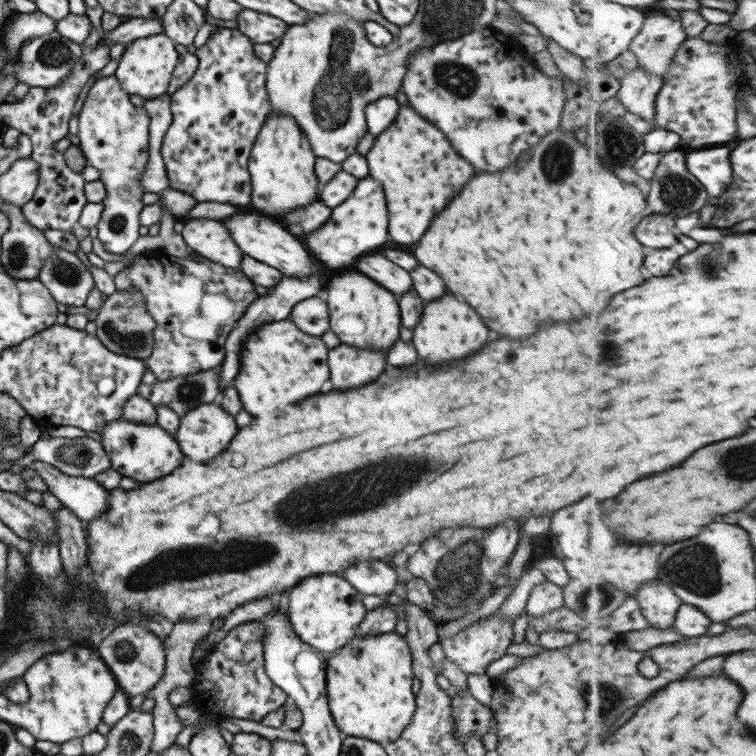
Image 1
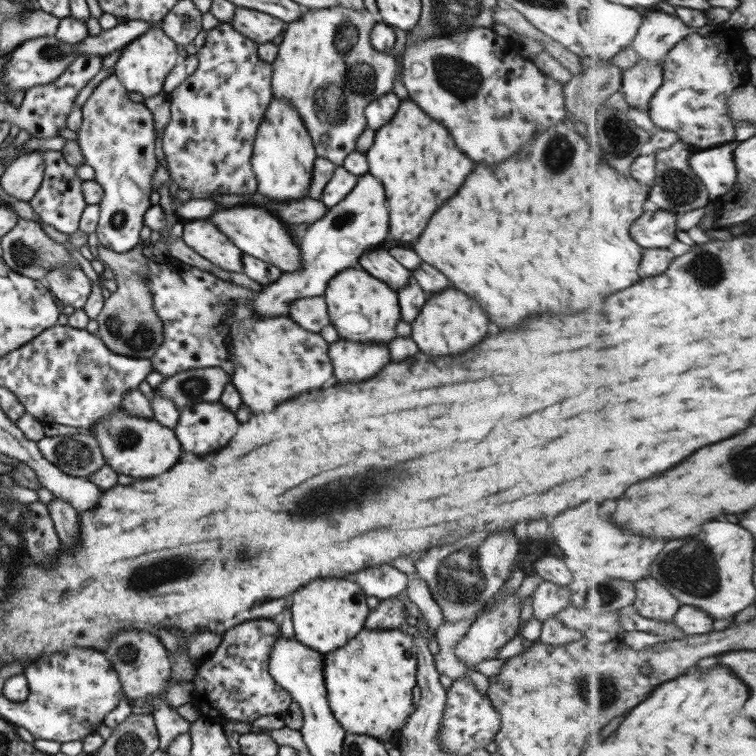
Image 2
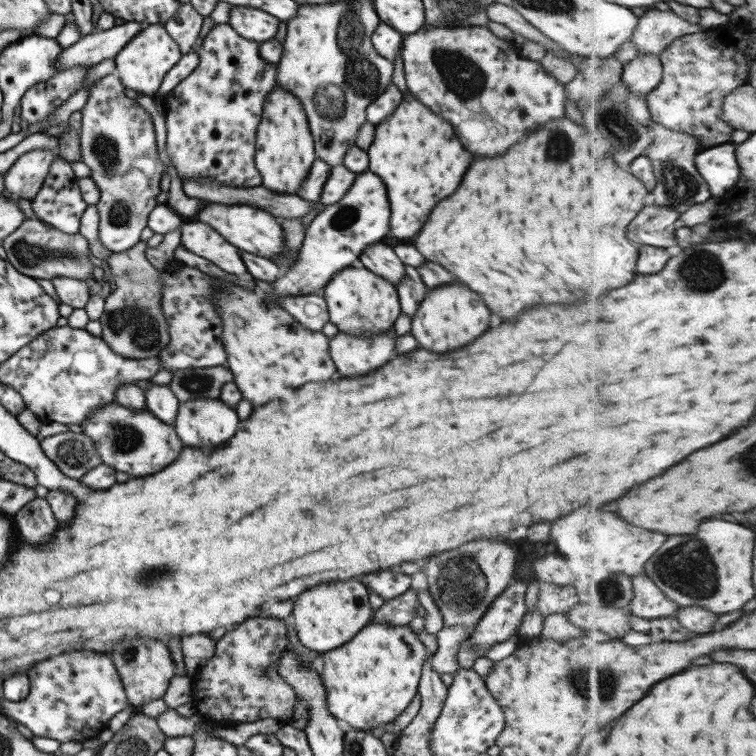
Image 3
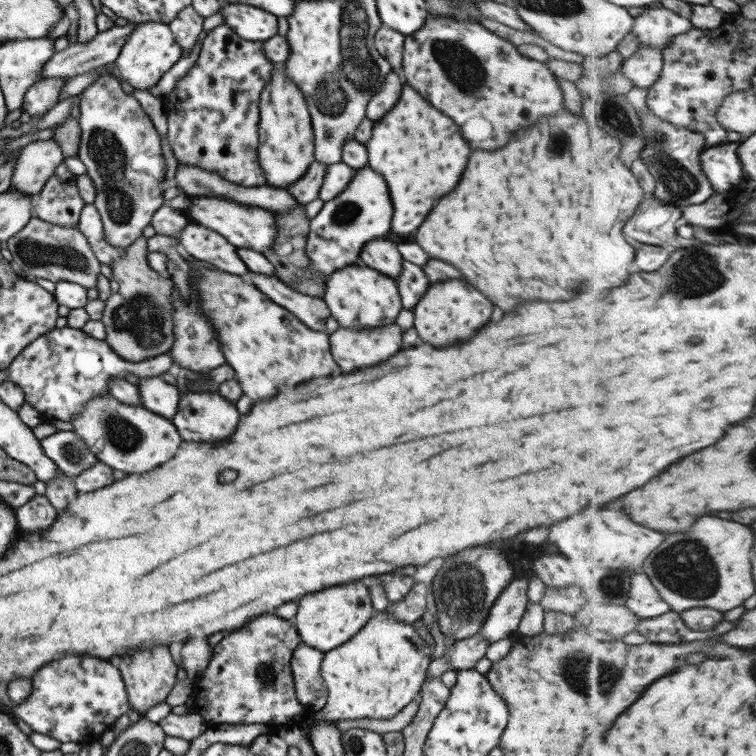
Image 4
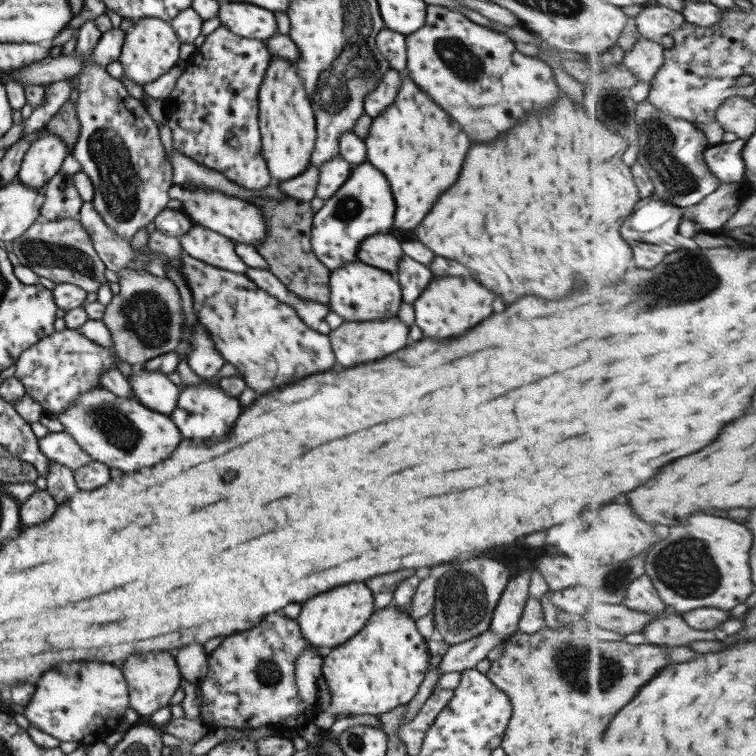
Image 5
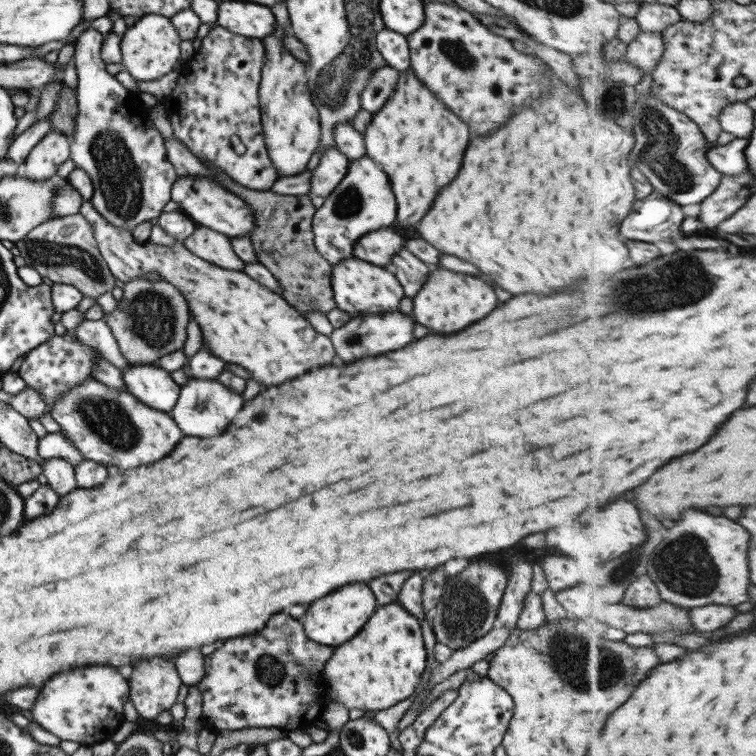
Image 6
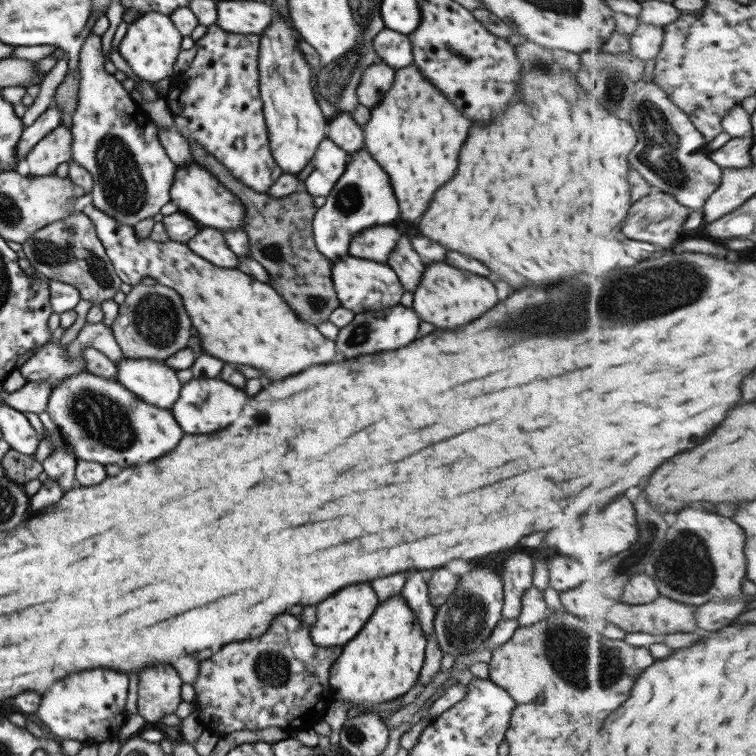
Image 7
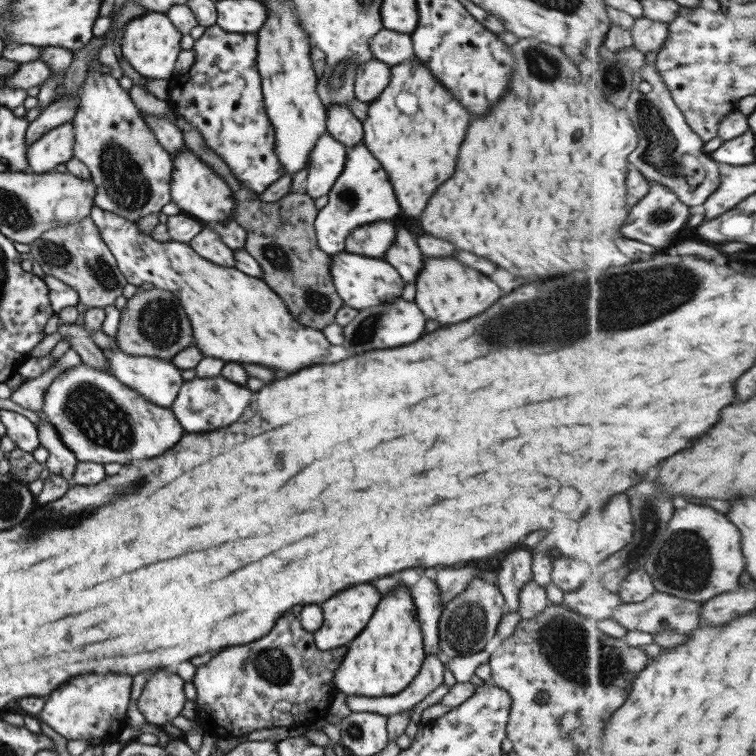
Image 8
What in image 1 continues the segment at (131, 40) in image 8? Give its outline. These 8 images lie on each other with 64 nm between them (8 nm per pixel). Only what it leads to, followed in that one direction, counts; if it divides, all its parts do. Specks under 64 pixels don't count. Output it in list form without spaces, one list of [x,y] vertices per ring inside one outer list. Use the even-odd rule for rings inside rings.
[[[163,33],[151,34],[145,38],[135,39],[124,46],[114,76],[127,95],[137,95],[147,101],[166,93],[169,78],[178,62],[174,42]]]

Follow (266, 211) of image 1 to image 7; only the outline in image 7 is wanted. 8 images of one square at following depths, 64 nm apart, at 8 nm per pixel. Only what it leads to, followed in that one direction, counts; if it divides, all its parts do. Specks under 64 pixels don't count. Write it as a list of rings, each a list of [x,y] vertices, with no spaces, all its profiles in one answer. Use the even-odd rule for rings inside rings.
[[[276,12],[264,32],[259,34],[258,94],[269,138],[269,150],[283,174],[304,174],[317,144],[326,137],[327,124],[313,99],[310,84],[312,69],[305,63],[297,46],[301,41],[289,18]]]

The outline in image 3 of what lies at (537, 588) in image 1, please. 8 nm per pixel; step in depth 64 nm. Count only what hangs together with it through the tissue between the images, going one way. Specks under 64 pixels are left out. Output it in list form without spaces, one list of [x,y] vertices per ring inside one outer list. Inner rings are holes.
[[[541,584],[539,586],[536,609],[543,616],[547,614],[564,613],[578,603],[574,584],[557,586]]]

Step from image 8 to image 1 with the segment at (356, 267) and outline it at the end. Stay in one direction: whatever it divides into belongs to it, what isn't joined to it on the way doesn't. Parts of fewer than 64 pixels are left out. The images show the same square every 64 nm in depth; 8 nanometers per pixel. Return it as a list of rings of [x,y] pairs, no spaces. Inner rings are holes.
[[[357,270],[332,274],[326,281],[322,296],[328,310],[329,329],[340,343],[347,346],[386,352],[399,338],[400,312],[393,296]]]

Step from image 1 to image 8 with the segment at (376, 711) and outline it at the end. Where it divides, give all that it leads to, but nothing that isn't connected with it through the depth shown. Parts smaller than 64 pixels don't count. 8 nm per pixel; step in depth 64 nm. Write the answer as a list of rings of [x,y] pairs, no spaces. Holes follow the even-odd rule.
[[[401,586],[383,596],[363,630],[347,644],[343,659],[333,670],[335,691],[345,696],[393,696],[401,692],[416,678],[423,653],[420,624],[409,597],[409,588]]]

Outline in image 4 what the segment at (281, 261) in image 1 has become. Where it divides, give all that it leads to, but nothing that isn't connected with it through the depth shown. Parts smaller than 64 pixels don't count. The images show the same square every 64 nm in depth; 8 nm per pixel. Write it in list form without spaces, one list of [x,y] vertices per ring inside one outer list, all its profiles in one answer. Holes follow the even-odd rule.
[[[186,196],[186,198],[191,202],[191,206],[189,206],[186,213],[189,220],[217,232],[218,235],[221,235],[236,248],[249,248],[249,250],[261,253],[273,246],[277,229],[275,229],[275,217],[269,211],[251,205],[215,198],[199,196]]]

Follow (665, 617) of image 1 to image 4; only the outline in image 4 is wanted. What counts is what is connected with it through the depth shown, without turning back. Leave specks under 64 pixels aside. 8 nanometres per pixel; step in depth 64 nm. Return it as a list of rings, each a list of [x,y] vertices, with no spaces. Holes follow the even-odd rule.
[[[646,573],[633,575],[626,606],[643,619],[663,616],[672,611],[672,606],[662,598],[652,578]]]

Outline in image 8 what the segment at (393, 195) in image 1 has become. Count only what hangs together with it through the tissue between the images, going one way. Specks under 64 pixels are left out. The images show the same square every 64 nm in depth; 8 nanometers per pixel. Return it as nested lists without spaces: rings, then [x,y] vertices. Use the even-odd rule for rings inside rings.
[[[415,58],[391,67],[390,72],[390,82],[387,87],[377,99],[368,104],[367,117],[361,123],[362,144],[375,160],[379,160],[381,168],[387,172],[401,212],[409,218],[415,218],[425,208],[433,190],[453,174],[457,148],[465,138],[469,118],[465,108],[461,108],[457,100],[453,100],[453,96],[449,96],[450,93],[445,92],[445,88],[442,88],[434,77],[430,76],[427,68]]]

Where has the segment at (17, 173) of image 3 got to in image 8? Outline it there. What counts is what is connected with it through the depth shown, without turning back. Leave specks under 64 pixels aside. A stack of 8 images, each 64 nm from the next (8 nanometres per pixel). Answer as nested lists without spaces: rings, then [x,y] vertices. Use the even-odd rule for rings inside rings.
[[[66,123],[49,130],[27,147],[27,166],[33,174],[53,172],[57,164],[72,157],[72,124]]]

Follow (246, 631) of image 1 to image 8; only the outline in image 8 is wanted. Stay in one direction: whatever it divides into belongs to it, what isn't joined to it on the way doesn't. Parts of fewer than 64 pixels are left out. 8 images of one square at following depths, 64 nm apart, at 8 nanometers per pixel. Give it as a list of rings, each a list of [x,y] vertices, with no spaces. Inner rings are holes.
[[[283,614],[275,620],[271,632],[263,638],[247,644],[233,645],[219,654],[211,656],[206,664],[196,668],[192,679],[195,688],[195,715],[193,721],[202,729],[216,737],[229,734],[233,737],[249,734],[254,730],[289,726],[295,720],[305,719],[306,713],[313,710],[315,716],[321,716],[329,706],[335,692],[332,684],[333,670],[343,659],[347,645],[335,650],[320,651],[314,644],[313,635],[299,624],[297,616]]]

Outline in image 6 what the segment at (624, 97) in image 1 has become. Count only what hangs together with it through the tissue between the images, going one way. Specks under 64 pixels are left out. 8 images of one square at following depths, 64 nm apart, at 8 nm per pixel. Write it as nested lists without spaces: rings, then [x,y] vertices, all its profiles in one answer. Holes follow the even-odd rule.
[[[643,32],[631,42],[627,51],[626,60],[642,73],[653,73],[664,58],[664,36],[657,32]]]

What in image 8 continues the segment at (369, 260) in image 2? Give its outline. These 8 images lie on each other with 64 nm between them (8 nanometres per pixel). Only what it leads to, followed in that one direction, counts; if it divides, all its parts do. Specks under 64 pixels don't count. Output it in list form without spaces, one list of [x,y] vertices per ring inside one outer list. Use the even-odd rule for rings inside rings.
[[[387,220],[361,224],[347,234],[344,251],[369,258],[383,259],[391,240],[395,238],[395,230]]]

